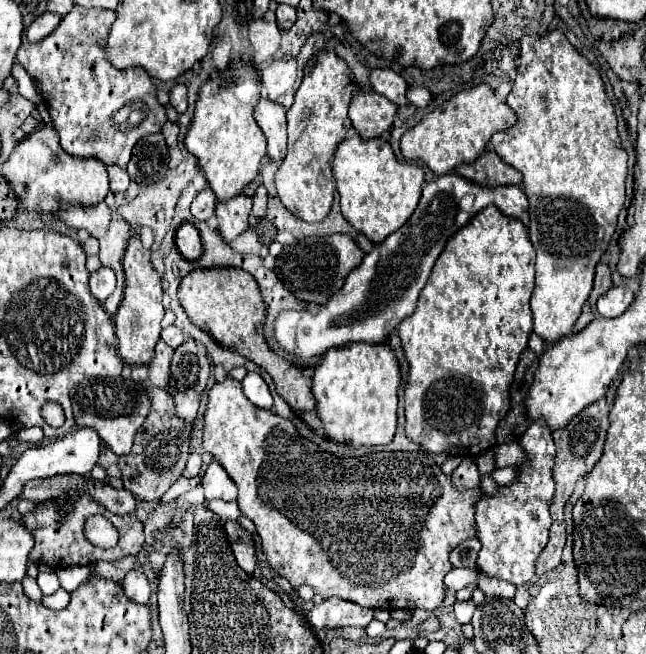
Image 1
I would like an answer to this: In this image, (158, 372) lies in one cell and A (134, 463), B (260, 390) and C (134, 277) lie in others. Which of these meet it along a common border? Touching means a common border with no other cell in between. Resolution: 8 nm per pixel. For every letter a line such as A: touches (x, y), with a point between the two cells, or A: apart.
A: touches (156, 385)
B: apart
C: touches (154, 351)

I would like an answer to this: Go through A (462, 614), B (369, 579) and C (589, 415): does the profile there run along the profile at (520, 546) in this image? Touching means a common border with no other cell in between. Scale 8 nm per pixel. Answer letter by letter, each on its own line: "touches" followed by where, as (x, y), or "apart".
A: apart
B: touches (474, 515)
C: touches (549, 503)

